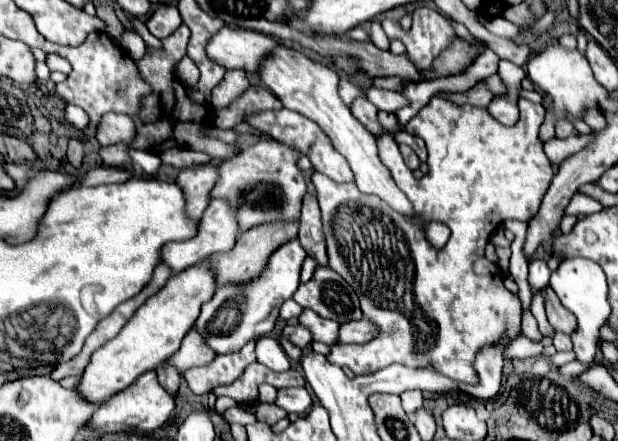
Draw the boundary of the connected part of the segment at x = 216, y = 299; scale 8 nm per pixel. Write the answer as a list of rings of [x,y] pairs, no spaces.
[[[295,238],[273,252],[267,270],[253,284],[217,288],[215,296],[203,304],[201,314],[193,326],[193,330],[201,334],[205,346],[215,354],[231,354],[239,352],[249,340],[269,334],[275,326],[281,304],[289,300],[299,286],[299,272],[305,256],[305,250]]]

